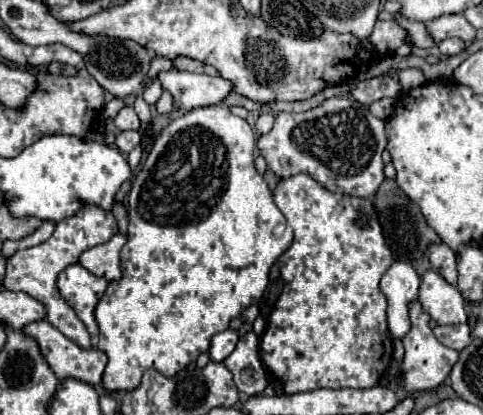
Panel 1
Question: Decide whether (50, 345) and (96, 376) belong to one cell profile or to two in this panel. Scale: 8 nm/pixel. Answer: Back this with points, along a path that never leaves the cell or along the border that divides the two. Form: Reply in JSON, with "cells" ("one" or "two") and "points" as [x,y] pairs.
{"cells":"one","points":[[69,369]]}

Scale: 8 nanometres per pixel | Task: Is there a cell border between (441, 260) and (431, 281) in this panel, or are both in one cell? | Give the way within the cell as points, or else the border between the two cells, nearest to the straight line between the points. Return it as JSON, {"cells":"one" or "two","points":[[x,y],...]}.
{"cells":"two","points":[[428,267],[436,269],[445,278],[445,281],[448,281],[451,285],[458,286]]}

